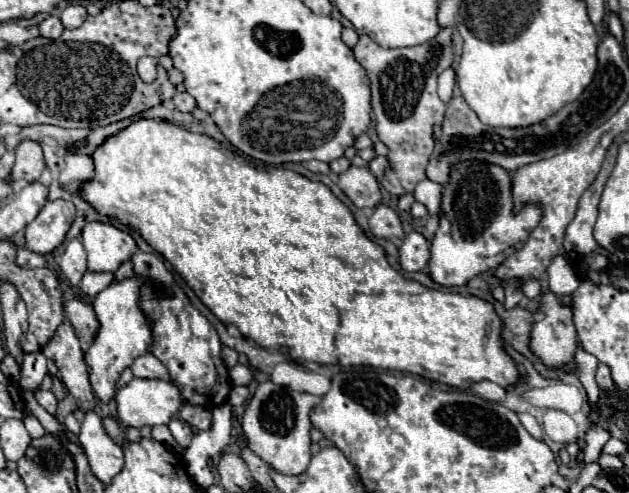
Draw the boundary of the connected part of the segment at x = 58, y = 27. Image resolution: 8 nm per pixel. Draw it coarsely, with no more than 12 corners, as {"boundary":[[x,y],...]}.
{"boundary":[[48,16],[38,28],[44,38],[60,38],[58,16]]}

